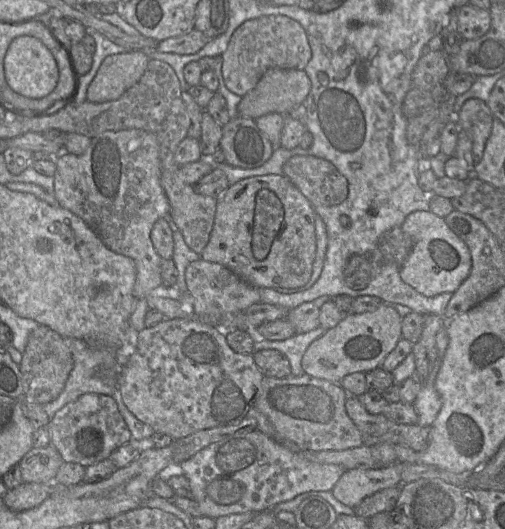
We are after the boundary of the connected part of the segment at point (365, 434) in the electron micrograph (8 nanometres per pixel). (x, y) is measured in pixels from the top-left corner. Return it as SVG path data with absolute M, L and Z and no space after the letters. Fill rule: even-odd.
M348 395L345 408L349 418L361 432L363 444L368 447L391 443L420 453L429 443L429 427L397 424L383 414L371 414L356 396Z

